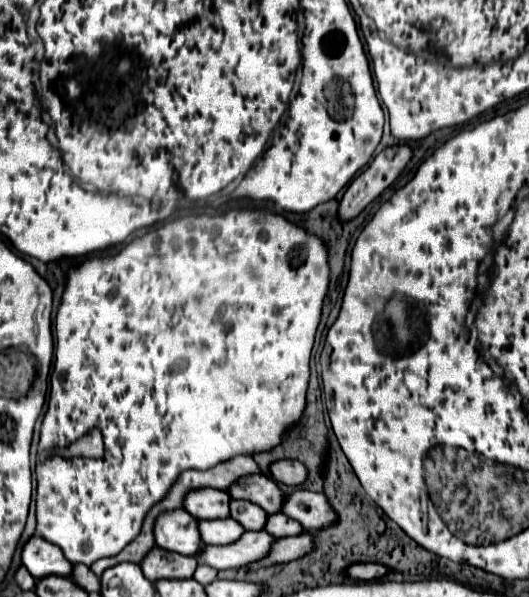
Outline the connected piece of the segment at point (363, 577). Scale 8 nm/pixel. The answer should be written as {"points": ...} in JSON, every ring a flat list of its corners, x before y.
{"points":[[358,563,358,565,352,565,348,567,348,575,352,579,360,579,360,581,374,581,374,579,380,579,388,573,390,569,382,563]]}

